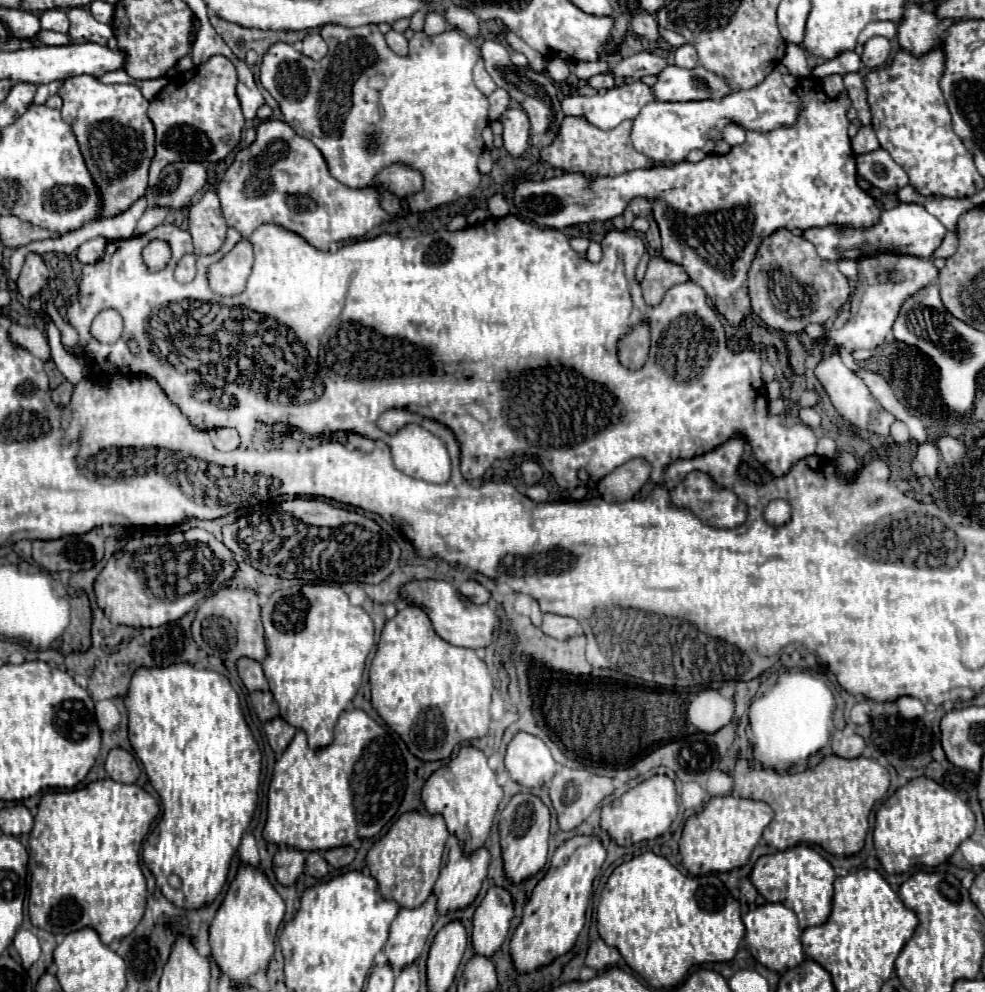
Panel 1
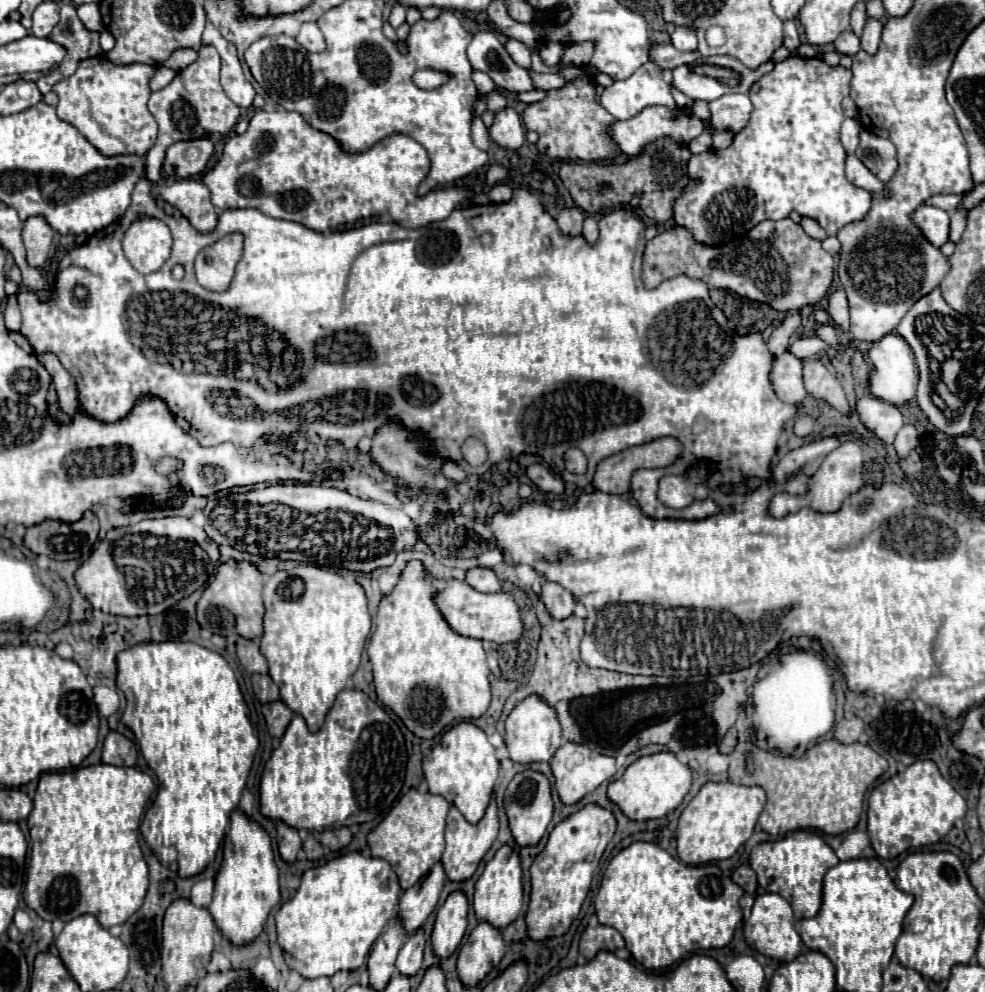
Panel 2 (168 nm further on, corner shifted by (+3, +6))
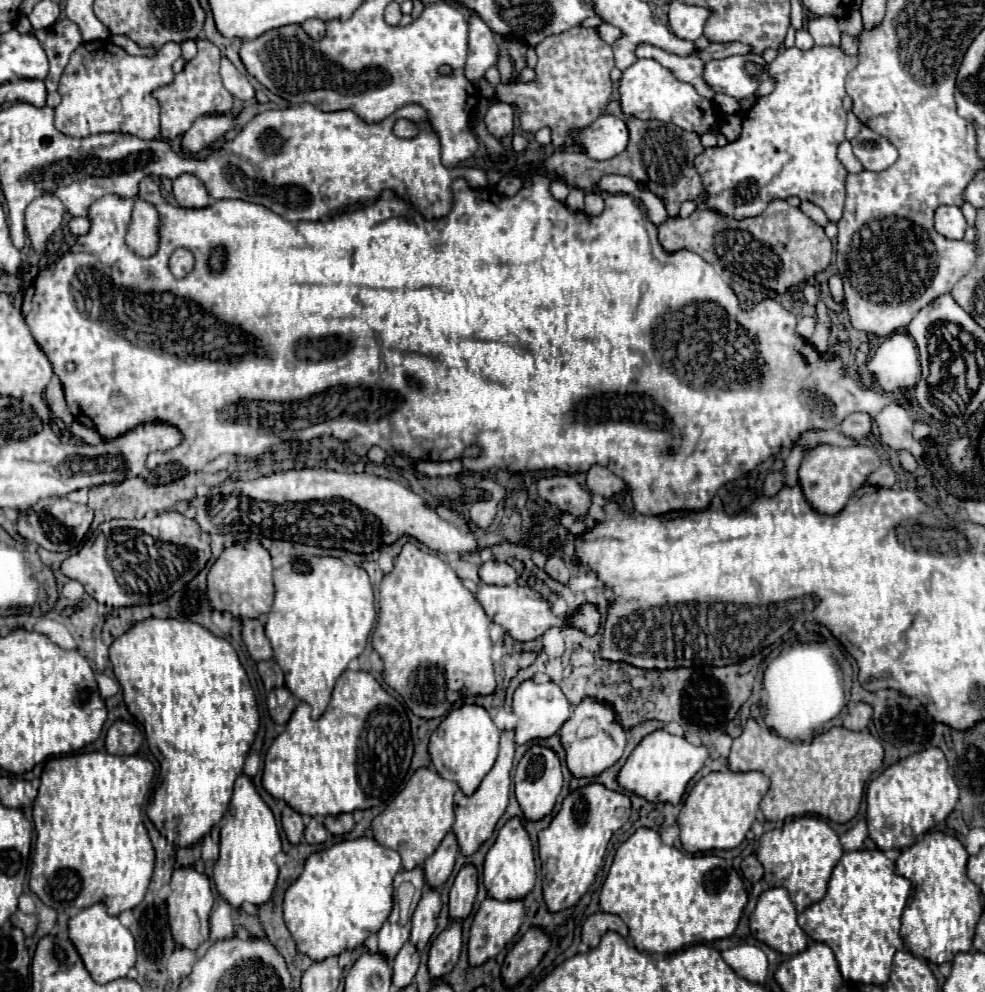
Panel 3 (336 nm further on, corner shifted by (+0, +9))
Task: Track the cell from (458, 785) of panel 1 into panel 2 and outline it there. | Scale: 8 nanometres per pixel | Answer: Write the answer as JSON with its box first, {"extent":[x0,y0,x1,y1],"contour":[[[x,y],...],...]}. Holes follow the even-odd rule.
{"extent":[424,721,498,823],"contour":[[[466,721],[454,725],[432,749],[430,759],[424,761],[424,779],[430,793],[442,795],[450,805],[458,807],[468,823],[478,823],[492,799],[492,789],[498,779],[498,759],[486,733]]]}

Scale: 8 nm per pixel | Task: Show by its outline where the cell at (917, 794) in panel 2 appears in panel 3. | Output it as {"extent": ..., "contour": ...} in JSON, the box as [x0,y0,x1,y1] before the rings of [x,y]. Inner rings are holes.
{"extent":[867,748,959,850],"contour":[[[927,748],[915,752],[889,768],[885,768],[867,786],[867,828],[869,838],[879,850],[909,848],[913,838],[921,838],[931,828],[941,824],[955,808],[959,800],[959,788],[949,772],[943,750]]]}

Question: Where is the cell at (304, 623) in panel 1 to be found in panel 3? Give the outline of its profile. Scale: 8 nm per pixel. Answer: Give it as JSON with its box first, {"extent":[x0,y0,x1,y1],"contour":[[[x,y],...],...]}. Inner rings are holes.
{"extent":[265,556,375,718],"contour":[[[299,556],[273,570],[275,600],[267,614],[265,634],[271,640],[275,660],[285,674],[285,686],[311,706],[311,716],[319,718],[329,700],[333,686],[351,658],[357,658],[367,644],[367,636],[375,623],[375,598],[369,576],[359,566],[347,566],[333,556]]]}

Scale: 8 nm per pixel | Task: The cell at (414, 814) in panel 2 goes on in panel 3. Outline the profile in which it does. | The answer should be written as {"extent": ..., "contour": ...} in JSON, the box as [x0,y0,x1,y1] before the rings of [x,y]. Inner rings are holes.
{"extent":[373,768,457,870],"contour":[[[419,768],[409,778],[409,784],[405,784],[405,788],[397,794],[397,798],[373,820],[375,840],[381,846],[399,852],[405,870],[423,864],[453,826],[453,794],[457,788],[457,782],[441,778],[433,768]]]}

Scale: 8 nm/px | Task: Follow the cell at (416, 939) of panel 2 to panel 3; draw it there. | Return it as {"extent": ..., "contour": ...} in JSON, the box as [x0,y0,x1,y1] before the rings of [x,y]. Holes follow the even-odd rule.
{"extent":[411,888,441,950],"contour":[[[425,888],[415,912],[413,912],[413,930],[411,930],[411,942],[423,950],[429,940],[431,934],[437,928],[437,916],[441,912],[441,894],[435,888]]]}

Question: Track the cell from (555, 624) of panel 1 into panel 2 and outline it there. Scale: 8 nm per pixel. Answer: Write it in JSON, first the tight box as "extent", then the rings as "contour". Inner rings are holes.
{"extent":[542,581,576,619],"contour":[[[546,581],[542,585],[542,601],[546,605],[546,611],[550,613],[552,619],[568,619],[570,615],[574,615],[576,609],[576,601],[572,599],[572,595],[558,583],[550,583]]]}

